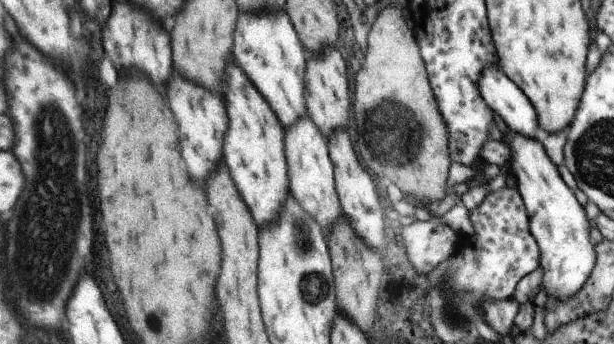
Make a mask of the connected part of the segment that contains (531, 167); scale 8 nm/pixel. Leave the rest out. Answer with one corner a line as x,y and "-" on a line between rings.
507,131
505,143
511,153
505,171
517,179
517,187
523,191
523,199
527,199
527,211
531,211
531,235
539,239
539,267
543,269
539,291
545,289
547,297
561,303
563,299
577,295
595,267
597,253
593,253
593,245
589,243
589,223
573,193
559,177
555,163
549,161
551,157
543,143
515,131

